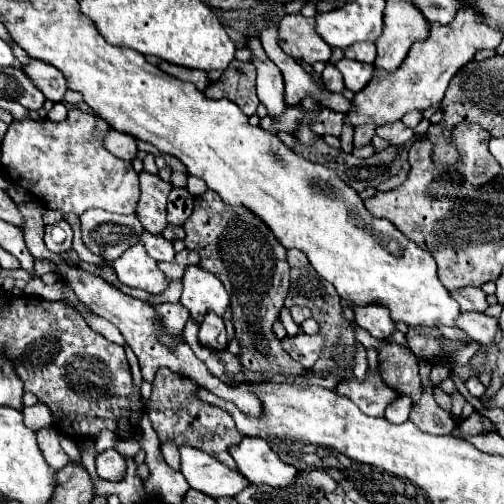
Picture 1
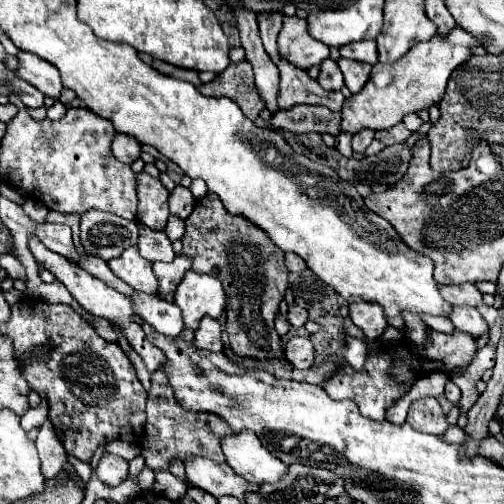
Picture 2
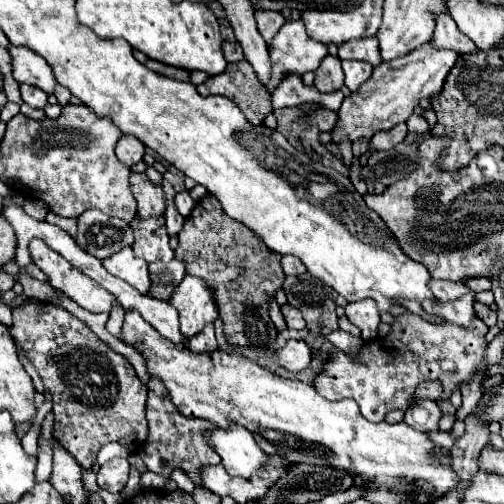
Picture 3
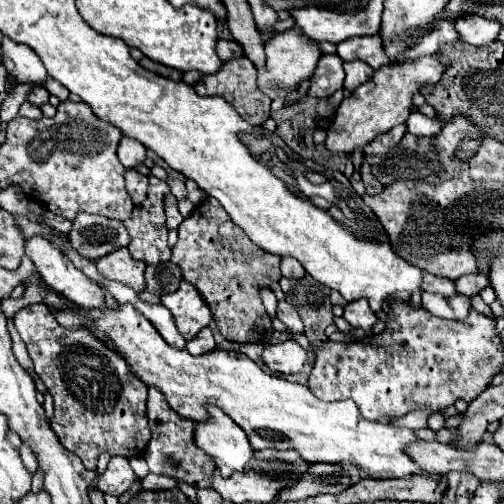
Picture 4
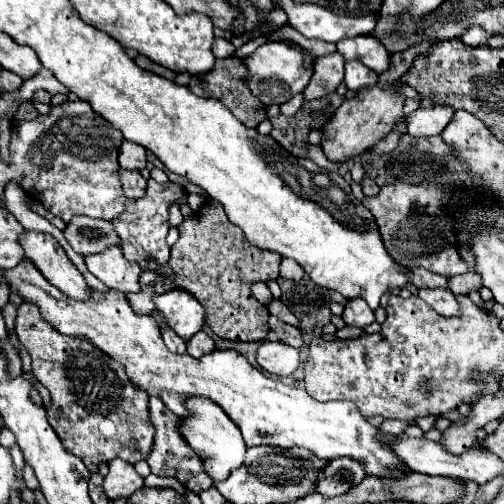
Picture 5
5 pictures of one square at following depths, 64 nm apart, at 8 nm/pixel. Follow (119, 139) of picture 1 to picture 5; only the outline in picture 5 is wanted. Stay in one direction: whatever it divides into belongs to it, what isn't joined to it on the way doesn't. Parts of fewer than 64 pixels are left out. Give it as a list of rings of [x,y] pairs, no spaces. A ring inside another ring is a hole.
[[[124,140],[120,146],[118,162],[120,162],[120,168],[124,170],[142,170],[146,168],[146,150],[136,142]]]

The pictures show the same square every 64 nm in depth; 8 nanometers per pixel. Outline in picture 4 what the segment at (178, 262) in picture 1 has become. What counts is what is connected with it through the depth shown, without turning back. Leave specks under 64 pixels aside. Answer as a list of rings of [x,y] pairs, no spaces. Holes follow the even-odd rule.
[[[166,262],[160,266],[146,266],[146,290],[140,292],[140,298],[146,302],[160,302],[160,296],[172,292],[180,284],[180,268]]]

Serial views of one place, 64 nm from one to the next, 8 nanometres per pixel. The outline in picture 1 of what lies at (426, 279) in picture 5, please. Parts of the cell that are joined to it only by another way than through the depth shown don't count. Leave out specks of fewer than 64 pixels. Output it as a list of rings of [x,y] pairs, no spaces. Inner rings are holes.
[[[460,288],[452,292],[452,298],[456,298],[456,302],[460,304],[460,308],[464,312],[486,312],[488,310],[488,300],[486,294],[480,288]]]

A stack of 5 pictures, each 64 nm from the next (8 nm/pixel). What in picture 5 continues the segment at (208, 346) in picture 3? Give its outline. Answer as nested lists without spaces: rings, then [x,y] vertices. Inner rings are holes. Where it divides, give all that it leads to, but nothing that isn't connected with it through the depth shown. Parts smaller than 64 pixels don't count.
[[[204,330],[196,332],[196,334],[188,340],[188,354],[190,354],[192,358],[200,358],[200,356],[212,352],[212,350],[214,350],[214,340],[212,340]]]

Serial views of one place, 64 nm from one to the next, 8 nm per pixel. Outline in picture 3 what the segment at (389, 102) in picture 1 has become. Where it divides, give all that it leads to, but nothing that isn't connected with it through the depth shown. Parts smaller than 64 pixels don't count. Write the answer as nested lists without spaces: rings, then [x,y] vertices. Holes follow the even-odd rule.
[[[430,42],[422,44],[420,48],[412,50],[406,56],[400,56],[390,62],[382,62],[374,68],[370,80],[366,80],[358,94],[352,92],[348,98],[344,98],[340,106],[340,120],[336,128],[332,130],[332,142],[340,142],[348,138],[350,142],[358,138],[372,138],[380,130],[388,130],[400,122],[406,122],[416,106],[420,106],[420,100],[430,100],[432,96],[438,96],[448,72],[454,68],[456,60],[462,54],[456,50],[442,50],[434,48]]]

